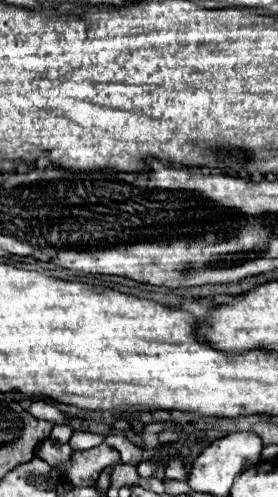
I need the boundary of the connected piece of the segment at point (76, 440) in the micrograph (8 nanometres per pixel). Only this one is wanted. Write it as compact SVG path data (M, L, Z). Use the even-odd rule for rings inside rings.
M74 432L70 438L70 446L74 450L84 450L84 448L92 448L104 442L102 434L90 434L90 432Z

